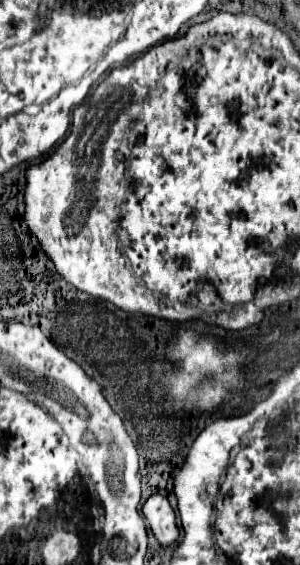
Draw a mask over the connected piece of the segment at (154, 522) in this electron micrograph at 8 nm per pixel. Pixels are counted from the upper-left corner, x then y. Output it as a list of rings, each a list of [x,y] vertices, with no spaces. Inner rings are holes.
[[[152,494],[142,506],[142,514],[146,516],[146,520],[160,544],[170,546],[172,542],[176,542],[176,538],[180,534],[178,526],[176,526],[176,516],[174,516],[170,502],[164,496]]]

